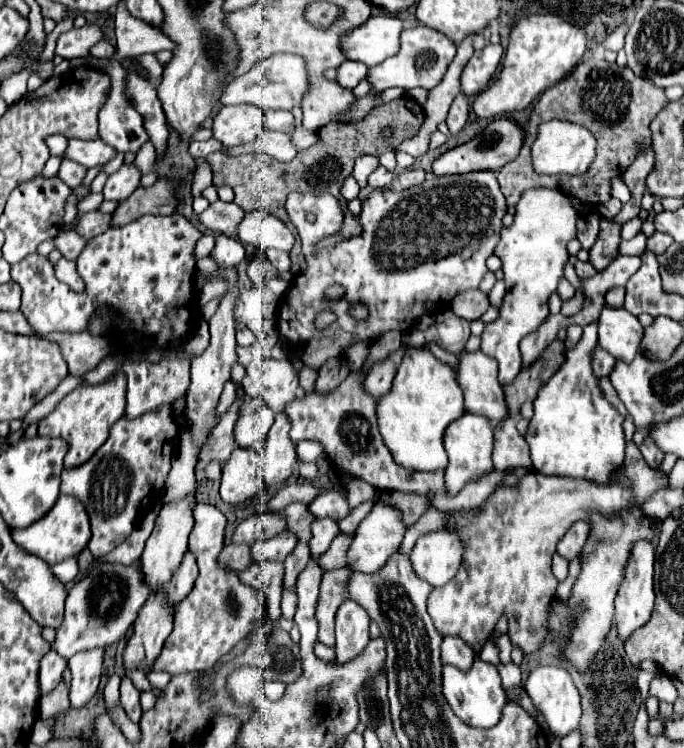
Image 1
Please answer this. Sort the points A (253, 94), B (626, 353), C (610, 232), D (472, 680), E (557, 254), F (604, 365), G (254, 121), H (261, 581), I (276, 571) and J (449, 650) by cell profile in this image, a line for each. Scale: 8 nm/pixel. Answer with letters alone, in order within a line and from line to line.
A
B
C
D
E
F
G
H I
J

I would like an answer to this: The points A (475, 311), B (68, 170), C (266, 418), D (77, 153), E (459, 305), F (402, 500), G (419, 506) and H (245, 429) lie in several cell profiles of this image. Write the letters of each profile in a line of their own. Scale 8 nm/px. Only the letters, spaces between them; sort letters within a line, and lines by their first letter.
A E
B
C H
D
F G

